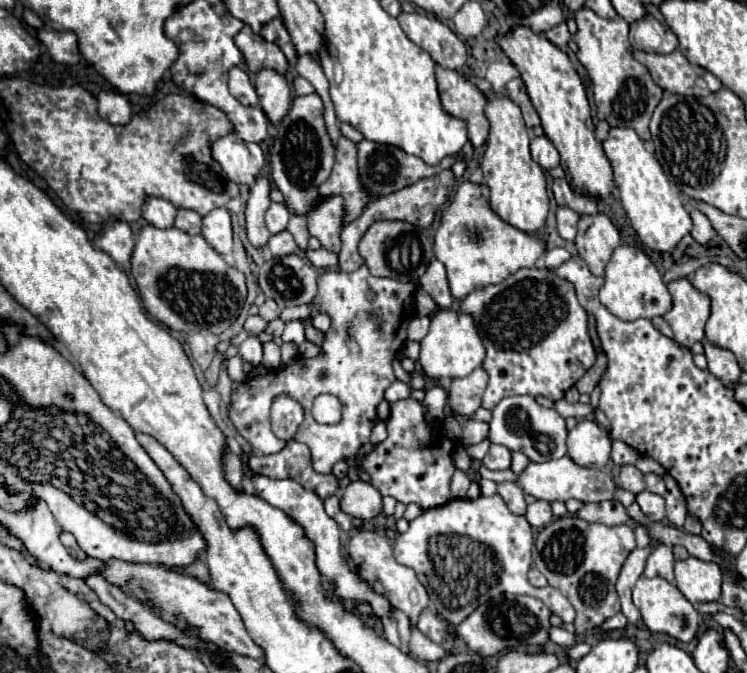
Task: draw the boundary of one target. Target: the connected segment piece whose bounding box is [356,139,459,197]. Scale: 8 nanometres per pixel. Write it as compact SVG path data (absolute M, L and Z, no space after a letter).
M362 139L360 143L356 143L356 149L358 149L358 173L360 173L360 181L362 181L362 187L374 195L374 197L382 197L382 195L390 195L390 193L396 193L424 177L432 177L432 175L438 175L440 171L451 168L451 166L459 160L458 154L447 156L444 161L440 161L438 165L428 165L424 163L420 157L414 157L414 155L408 155L404 153L402 149L398 147L392 147L392 145L380 145L380 143L374 143L374 141L368 141L368 139Z

